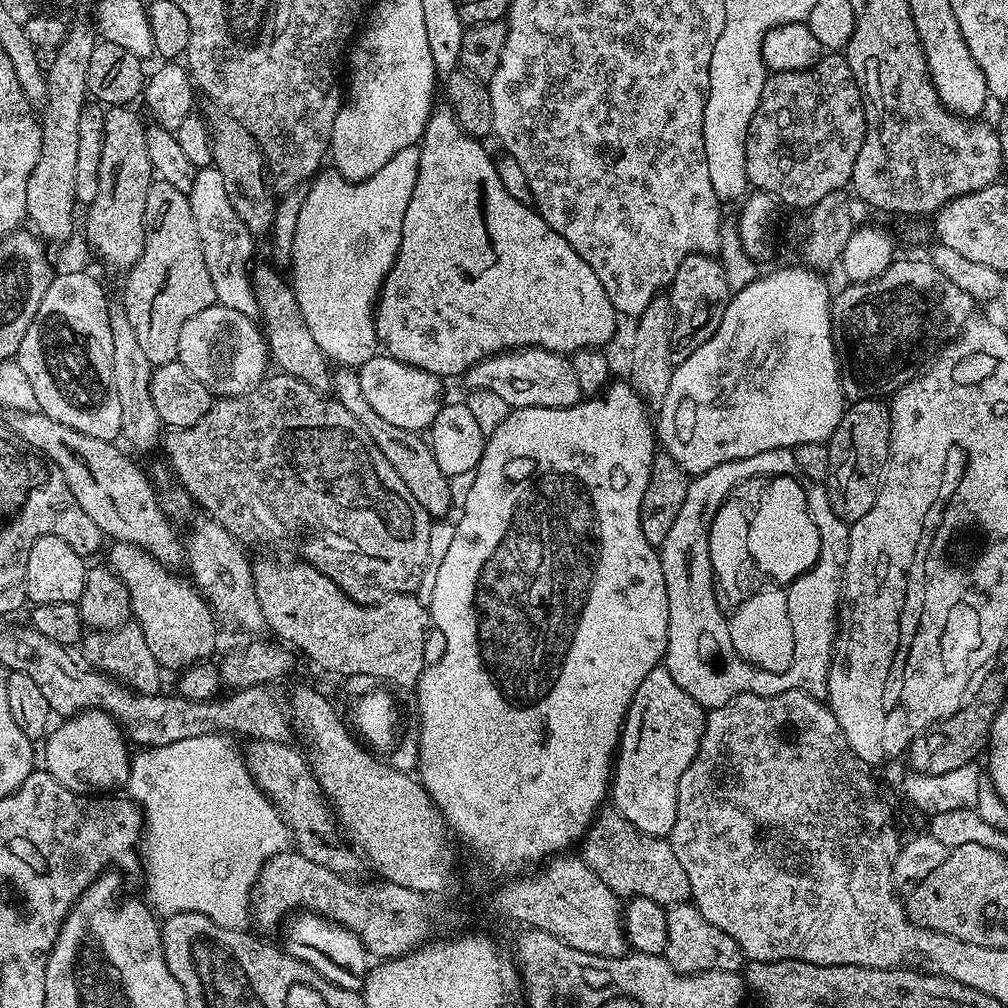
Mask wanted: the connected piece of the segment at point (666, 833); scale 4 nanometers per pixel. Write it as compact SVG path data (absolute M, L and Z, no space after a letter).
M661 666L650 670L642 681L642 686L634 694L624 719L624 727L620 729L620 746L616 750L616 758L612 770L610 785L610 804L620 812L638 830L651 836L671 837L674 818L676 817L676 799L678 798L678 782L682 774L686 774L686 766L694 762L694 754L698 754L700 739L704 733L704 717L706 709L682 686L670 678L668 669Z

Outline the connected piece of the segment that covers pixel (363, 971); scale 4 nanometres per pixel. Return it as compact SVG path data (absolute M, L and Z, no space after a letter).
M304 914L298 919L300 920L284 936L284 951L306 962L322 978L352 992L360 992L364 986L364 978L370 971L370 964L364 961L366 949L361 940L350 929L322 916Z

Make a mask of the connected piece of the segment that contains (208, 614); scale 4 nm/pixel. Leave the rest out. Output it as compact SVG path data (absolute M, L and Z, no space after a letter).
M113 543L111 547L112 549L108 552L109 561L107 560L107 563L126 586L132 607L131 619L140 625L142 634L146 638L146 646L150 646L150 654L154 654L154 658L159 662L161 669L183 670L191 664L207 661L211 657L208 655L216 648L216 620L212 617L213 605L205 599L200 588L191 583L188 583L189 585L183 584L176 577L176 574L165 570L138 546Z

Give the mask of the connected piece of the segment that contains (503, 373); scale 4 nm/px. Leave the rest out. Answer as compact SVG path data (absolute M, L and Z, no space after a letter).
M525 346L511 352L499 352L497 356L487 356L472 365L467 372L463 373L462 380L465 380L472 390L490 390L502 398L502 402L508 404L509 409L513 408L569 408L579 404L582 395L578 386L577 375L574 366L567 355L559 352L551 352L545 348Z

